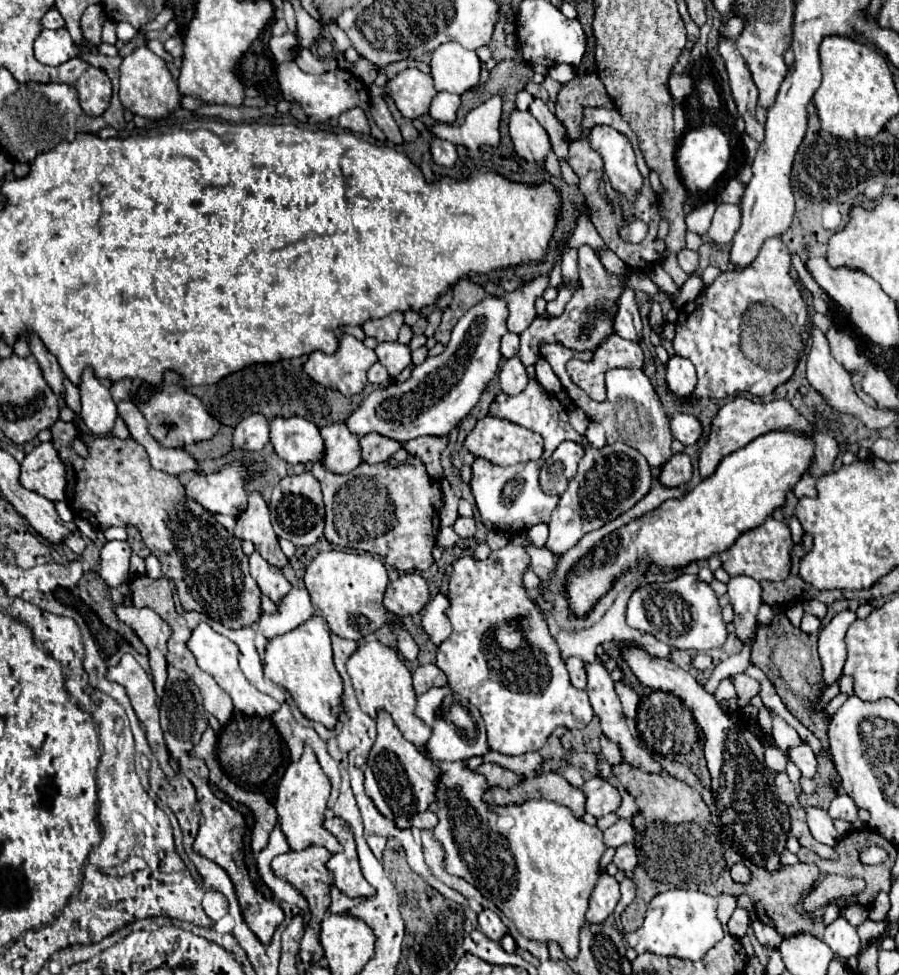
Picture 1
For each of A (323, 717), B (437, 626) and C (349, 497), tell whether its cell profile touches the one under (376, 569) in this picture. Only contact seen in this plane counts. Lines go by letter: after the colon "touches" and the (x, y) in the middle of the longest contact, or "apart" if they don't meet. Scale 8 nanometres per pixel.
A: touches (325, 620)
B: apart
C: touches (366, 552)

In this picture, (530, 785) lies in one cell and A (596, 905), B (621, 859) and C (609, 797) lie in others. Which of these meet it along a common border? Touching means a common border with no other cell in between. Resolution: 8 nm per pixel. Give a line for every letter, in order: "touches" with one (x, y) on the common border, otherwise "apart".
A: apart
B: apart
C: touches (585, 799)

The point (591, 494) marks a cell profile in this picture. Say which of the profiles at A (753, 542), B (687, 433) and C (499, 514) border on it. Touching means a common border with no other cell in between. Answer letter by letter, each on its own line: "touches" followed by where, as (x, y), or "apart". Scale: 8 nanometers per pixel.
A: apart
B: apart
C: touches (554, 509)

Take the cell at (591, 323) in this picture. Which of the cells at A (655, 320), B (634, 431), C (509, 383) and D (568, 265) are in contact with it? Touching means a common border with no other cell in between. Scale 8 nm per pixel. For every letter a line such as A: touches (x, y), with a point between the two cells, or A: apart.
A: apart
B: touches (564, 346)
C: touches (520, 359)
D: touches (577, 263)

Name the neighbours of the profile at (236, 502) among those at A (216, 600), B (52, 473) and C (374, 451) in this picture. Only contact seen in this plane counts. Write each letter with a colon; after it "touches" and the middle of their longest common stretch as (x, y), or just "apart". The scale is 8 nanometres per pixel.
A: touches (196, 501)
B: apart
C: apart

